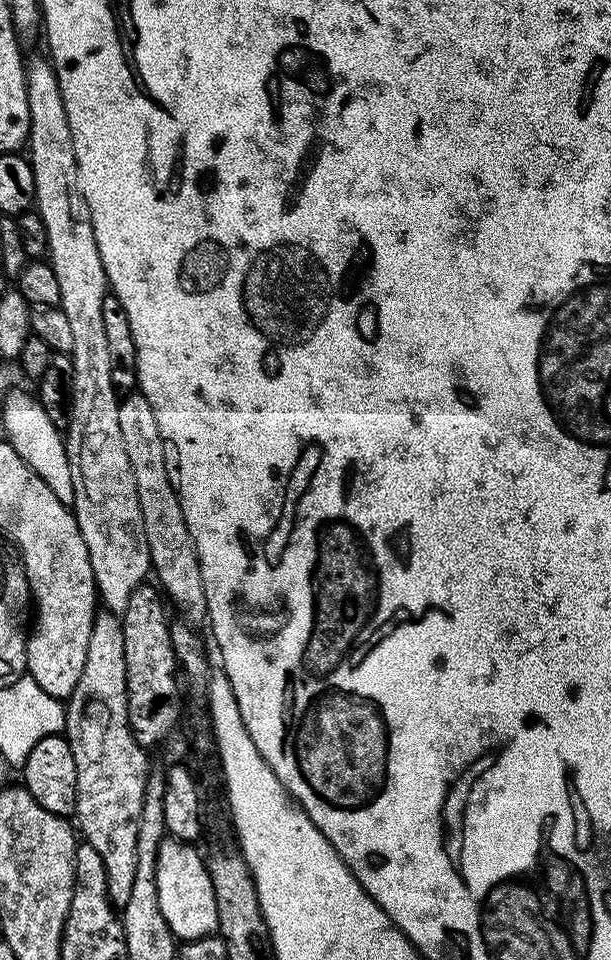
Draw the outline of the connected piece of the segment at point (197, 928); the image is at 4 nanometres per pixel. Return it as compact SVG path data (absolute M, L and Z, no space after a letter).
M166 838L160 843L156 859L158 882L158 906L162 906L162 918L170 926L177 941L201 940L218 929L218 902L214 898L214 886L210 882L208 865L203 855L195 852L191 843Z

